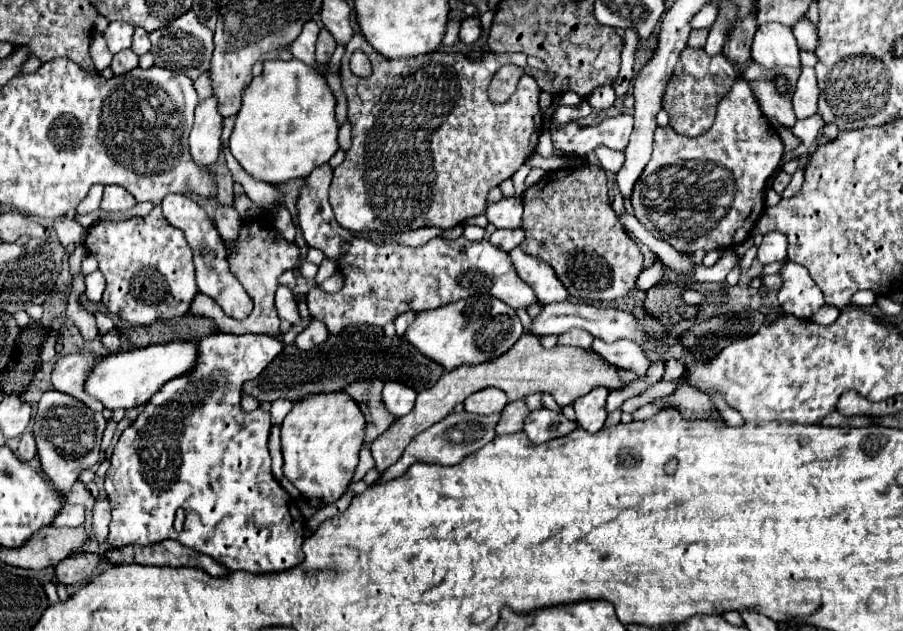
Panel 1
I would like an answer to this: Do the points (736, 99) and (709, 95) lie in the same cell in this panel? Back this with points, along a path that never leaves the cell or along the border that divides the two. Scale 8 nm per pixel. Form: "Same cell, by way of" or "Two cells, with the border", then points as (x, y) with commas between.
Two cells, with the border (669, 126), (677, 134), (685, 135), (689, 138), (696, 138), (706, 134), (715, 121), (719, 102), (726, 93), (731, 91), (738, 77)

